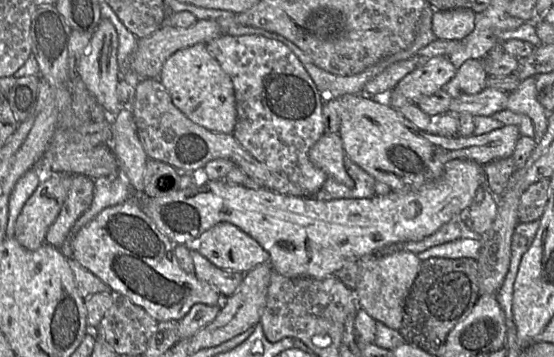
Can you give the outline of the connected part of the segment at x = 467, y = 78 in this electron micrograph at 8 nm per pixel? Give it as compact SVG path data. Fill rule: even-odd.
M468 59L442 89L452 98L463 94L476 94L486 88L487 76L481 60Z

